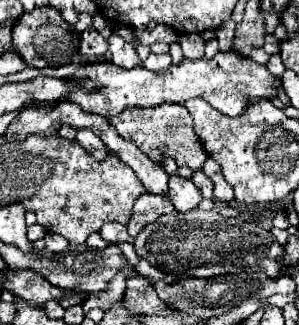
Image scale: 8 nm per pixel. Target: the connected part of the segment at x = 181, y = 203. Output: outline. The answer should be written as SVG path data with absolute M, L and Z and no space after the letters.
M172 174L168 178L168 184L170 184L170 198L174 202L174 208L178 212L188 212L188 210L194 210L196 204L202 200L202 194L200 190L194 186L192 180L188 178L182 178L178 174Z

